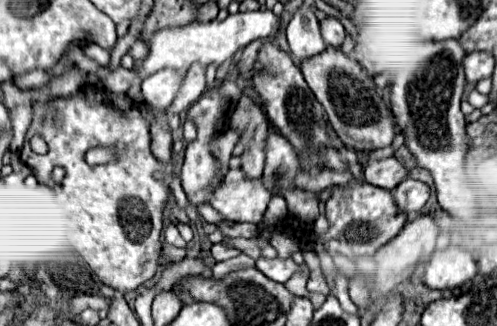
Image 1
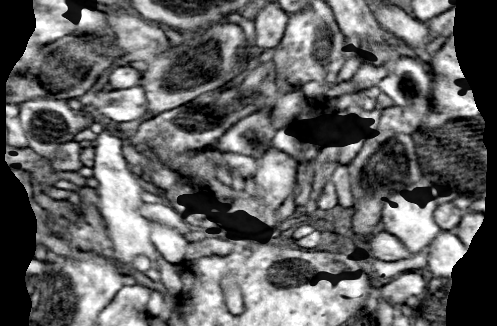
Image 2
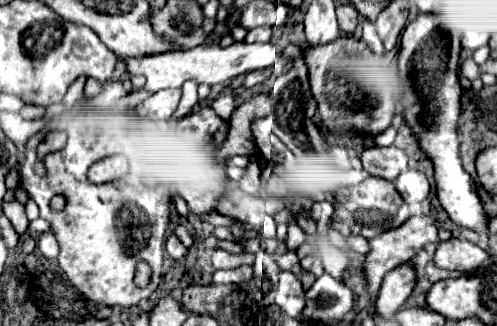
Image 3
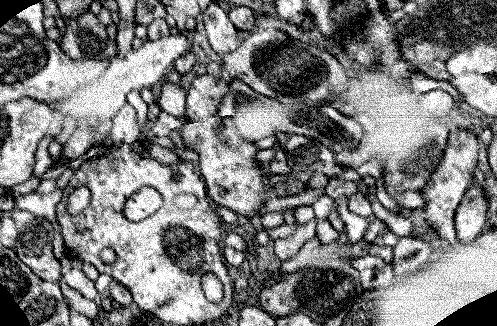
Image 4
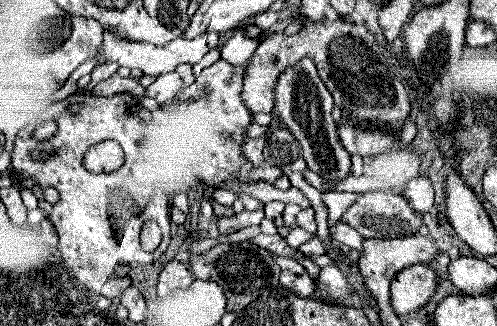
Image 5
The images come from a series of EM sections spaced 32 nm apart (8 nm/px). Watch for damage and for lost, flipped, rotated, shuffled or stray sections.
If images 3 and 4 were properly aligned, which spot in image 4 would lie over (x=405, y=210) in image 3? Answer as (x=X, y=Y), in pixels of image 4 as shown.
(x=438, y=131)

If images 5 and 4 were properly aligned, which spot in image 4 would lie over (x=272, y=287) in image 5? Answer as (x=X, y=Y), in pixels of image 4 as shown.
(x=357, y=294)

